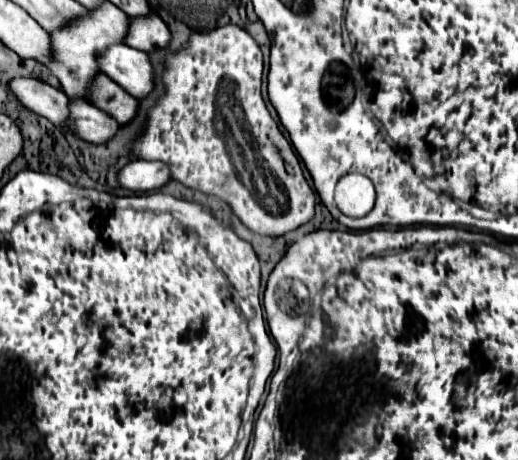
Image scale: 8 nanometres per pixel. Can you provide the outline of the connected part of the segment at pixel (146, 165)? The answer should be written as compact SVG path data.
M131 160L117 174L119 186L133 192L149 192L161 188L169 178L171 176L167 164L147 160Z

